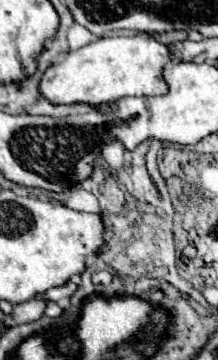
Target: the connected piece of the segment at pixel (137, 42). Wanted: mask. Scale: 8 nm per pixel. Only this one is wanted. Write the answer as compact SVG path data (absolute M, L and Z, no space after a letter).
M74 23L68 29L66 41L68 47L76 51L68 51L62 57L62 61L52 63L40 79L40 95L52 105L72 105L72 103L100 105L106 101L116 101L120 97L162 95L168 91L166 83L160 77L164 65L170 61L170 51L166 45L158 43L152 37L122 35L98 39L86 27Z

